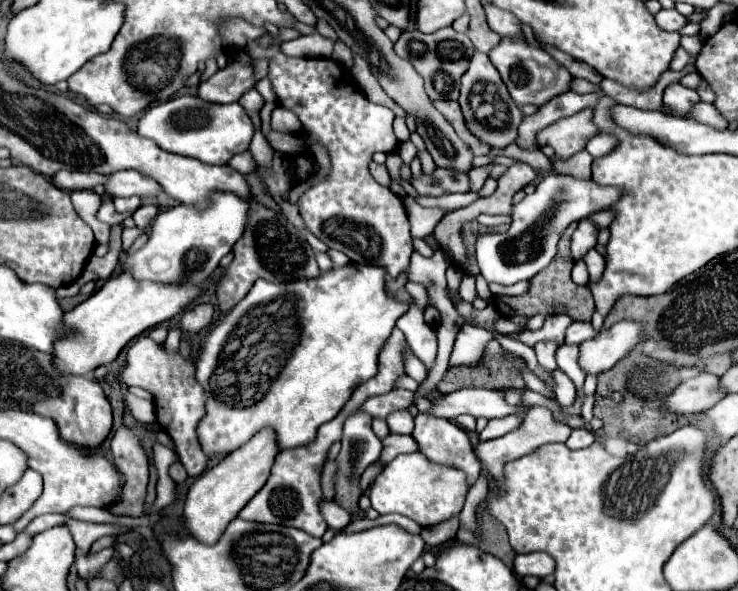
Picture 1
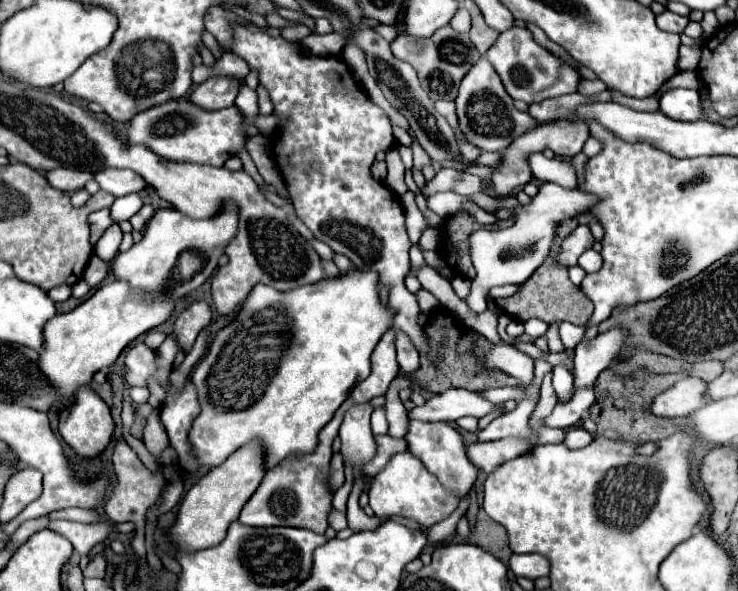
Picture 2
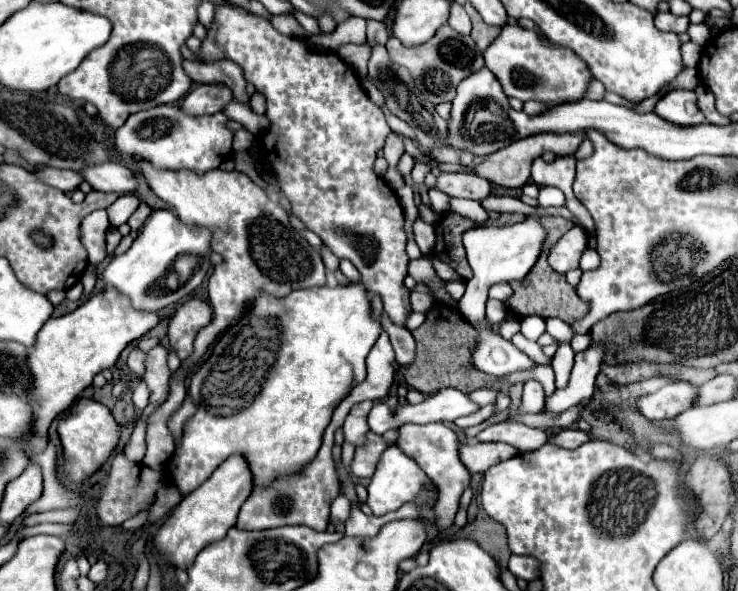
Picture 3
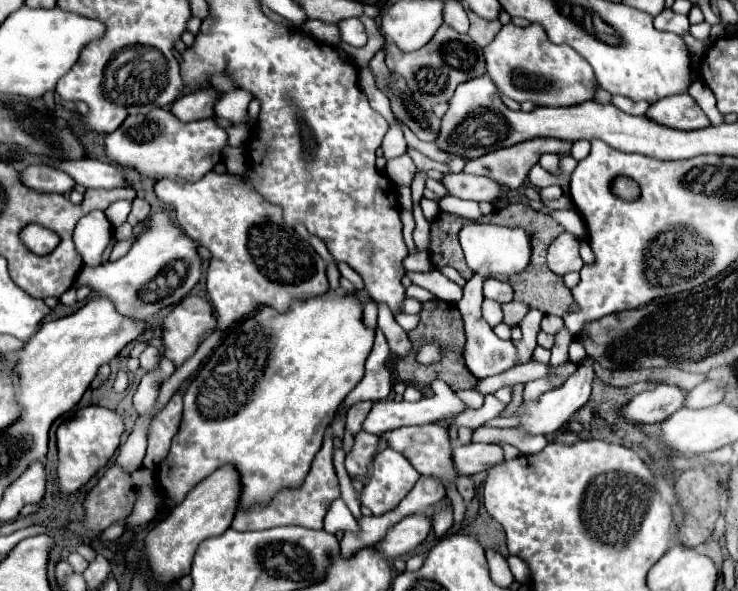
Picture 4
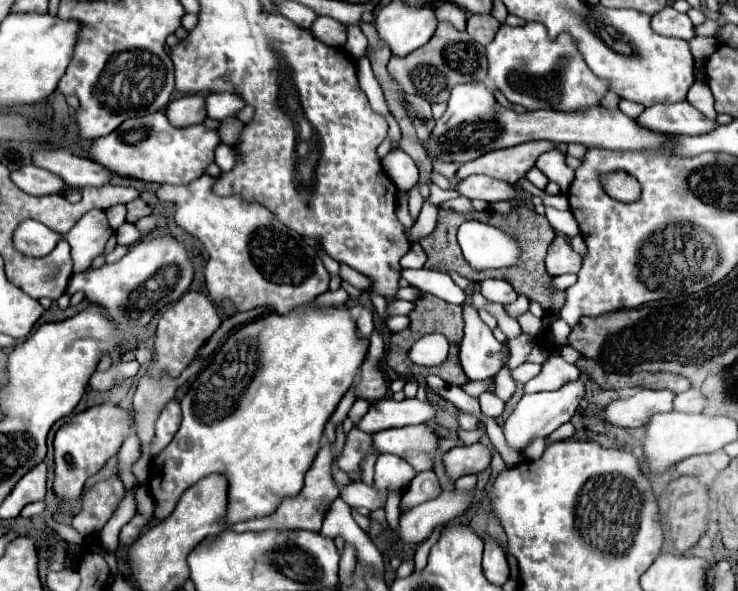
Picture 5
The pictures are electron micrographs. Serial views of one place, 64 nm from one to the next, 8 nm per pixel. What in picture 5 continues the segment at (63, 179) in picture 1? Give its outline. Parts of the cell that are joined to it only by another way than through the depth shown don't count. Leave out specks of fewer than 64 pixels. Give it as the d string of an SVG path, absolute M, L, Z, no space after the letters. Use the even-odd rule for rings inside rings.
M22 166L12 172L12 182L16 186L32 196L44 196L44 194L58 194L66 188L64 180L60 176L38 168L38 166Z

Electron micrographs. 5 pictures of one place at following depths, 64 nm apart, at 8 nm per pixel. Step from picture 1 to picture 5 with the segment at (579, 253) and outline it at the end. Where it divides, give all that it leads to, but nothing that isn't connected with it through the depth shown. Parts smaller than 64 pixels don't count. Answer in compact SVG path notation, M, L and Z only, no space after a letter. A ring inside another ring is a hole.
M558 234L554 242L548 246L548 256L546 256L546 270L552 276L560 274L576 274L580 270L582 258L578 252L572 250L568 238L564 234Z

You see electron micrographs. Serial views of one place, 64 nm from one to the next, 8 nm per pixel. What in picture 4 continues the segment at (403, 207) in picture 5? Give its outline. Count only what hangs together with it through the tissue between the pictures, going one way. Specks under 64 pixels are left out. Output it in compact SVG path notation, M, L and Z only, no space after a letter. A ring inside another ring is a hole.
M403 209L400 211L400 219L402 220L403 224L403 237L406 246L408 246L408 252L410 252L410 254L414 254L414 252L416 252L416 244L414 244L412 235L415 228L413 214L410 211Z

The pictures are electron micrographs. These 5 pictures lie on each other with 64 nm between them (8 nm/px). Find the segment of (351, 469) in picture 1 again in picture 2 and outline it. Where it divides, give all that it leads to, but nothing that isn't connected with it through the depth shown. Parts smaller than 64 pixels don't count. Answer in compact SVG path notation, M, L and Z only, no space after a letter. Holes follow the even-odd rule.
M370 404L352 406L340 426L340 454L344 462L352 464L354 476L360 472L360 464L366 464L368 460L372 460L372 454L376 454L376 440L370 430L370 414Z

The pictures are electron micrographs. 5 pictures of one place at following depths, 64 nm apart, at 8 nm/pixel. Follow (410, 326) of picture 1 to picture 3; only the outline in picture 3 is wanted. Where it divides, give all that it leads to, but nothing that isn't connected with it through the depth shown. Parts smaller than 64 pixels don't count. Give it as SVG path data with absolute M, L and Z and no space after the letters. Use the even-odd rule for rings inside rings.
M238 6L216 8L214 24L208 30L208 38L202 42L202 52L198 54L200 62L214 62L224 56L238 62L244 70L246 82L252 82L256 90L266 96L266 116L272 126L262 136L260 156L276 176L280 190L288 196L294 216L298 216L308 230L320 236L320 240L338 258L348 258L362 274L366 288L382 296L388 318L406 328L412 308L410 290L404 286L410 262L406 256L404 212L396 192L372 170L376 152L384 148L386 136L392 132L382 108L368 98L354 70L336 54L318 54L310 50L304 40L282 36L268 20L248 14Z

